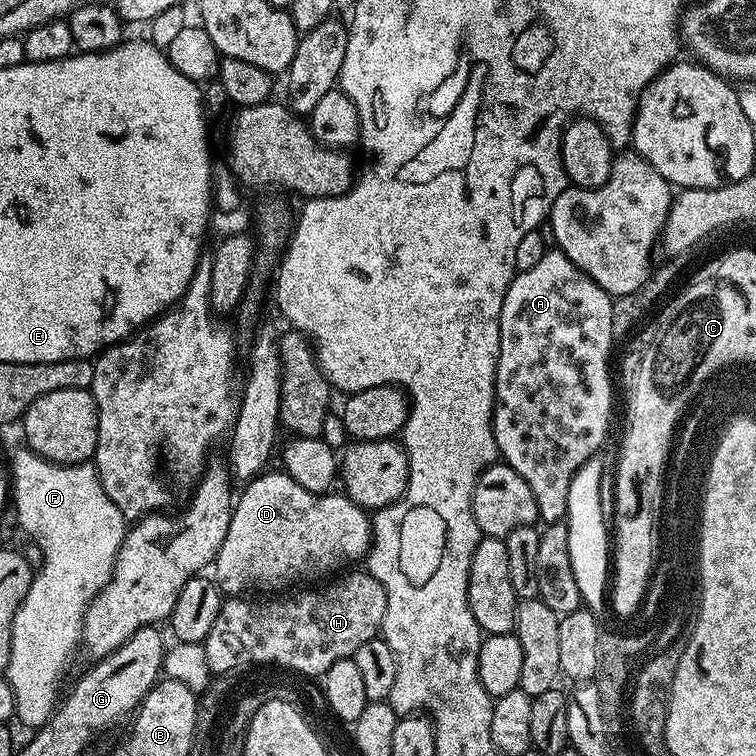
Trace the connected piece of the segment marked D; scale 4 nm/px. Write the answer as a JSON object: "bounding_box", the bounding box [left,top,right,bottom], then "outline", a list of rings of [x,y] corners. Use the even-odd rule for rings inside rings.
{"bounding_box":[214,471,374,598],"outline":[[[265,471],[256,479],[247,481],[244,493],[241,496],[239,493],[235,501],[230,530],[226,530],[226,538],[214,561],[216,587],[225,597],[240,598],[252,594],[255,588],[269,588],[272,591],[269,593],[276,594],[279,588],[296,584],[299,580],[312,580],[315,576],[331,577],[341,571],[339,568],[343,564],[351,560],[363,561],[374,543],[374,524],[369,513],[357,506],[347,494],[332,496],[311,492],[298,486],[298,482],[294,482],[287,472],[272,471]]]}

